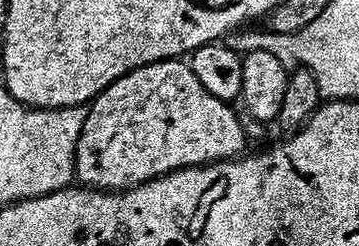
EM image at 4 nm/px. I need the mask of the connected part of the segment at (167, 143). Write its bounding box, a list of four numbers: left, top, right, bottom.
[74,58,246,191]

